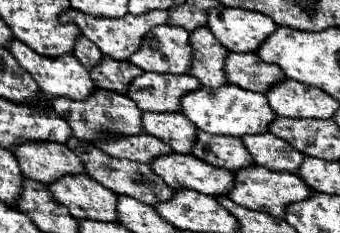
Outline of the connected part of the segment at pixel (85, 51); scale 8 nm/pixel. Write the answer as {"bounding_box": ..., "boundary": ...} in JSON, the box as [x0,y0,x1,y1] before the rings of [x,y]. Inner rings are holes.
{"bounding_box":[72,34,102,68],"boundary":[[[80,34],[76,38],[76,44],[74,44],[74,52],[72,52],[86,68],[92,68],[100,62],[102,58],[102,52],[100,48],[96,48],[96,44],[92,44],[92,40],[88,40],[84,34]]]}

